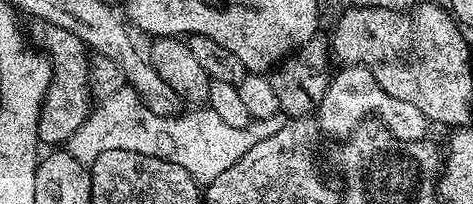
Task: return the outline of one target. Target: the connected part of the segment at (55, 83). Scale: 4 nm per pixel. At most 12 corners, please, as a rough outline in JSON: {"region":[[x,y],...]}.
{"region":[[46,22],[40,47],[53,78],[38,143],[57,148],[89,119],[90,51]]}

